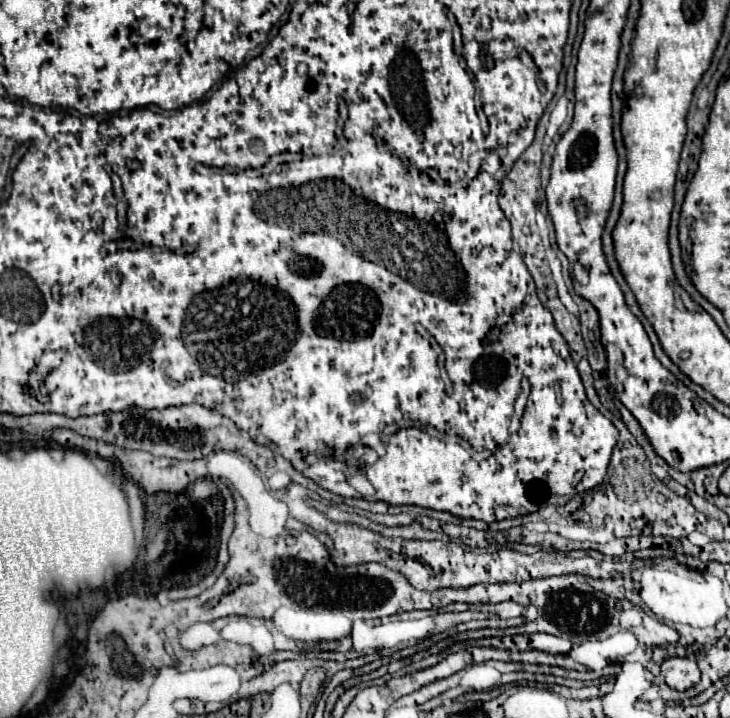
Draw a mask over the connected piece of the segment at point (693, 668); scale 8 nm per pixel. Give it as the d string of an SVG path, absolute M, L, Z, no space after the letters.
M672 657L662 663L662 677L668 687L676 691L686 691L698 683L700 669L694 661L686 657Z

